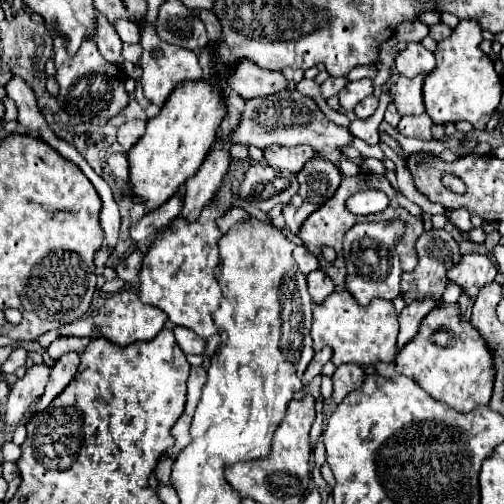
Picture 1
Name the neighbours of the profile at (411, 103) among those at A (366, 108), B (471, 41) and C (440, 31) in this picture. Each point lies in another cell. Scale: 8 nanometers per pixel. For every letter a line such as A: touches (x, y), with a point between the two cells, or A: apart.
A: apart
B: touches (422, 93)
C: apart

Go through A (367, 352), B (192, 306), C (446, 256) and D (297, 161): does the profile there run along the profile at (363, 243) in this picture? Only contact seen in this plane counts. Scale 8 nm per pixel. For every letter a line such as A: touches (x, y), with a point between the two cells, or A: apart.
A: touches (369, 301)
B: apart
C: touches (400, 283)
D: apart

